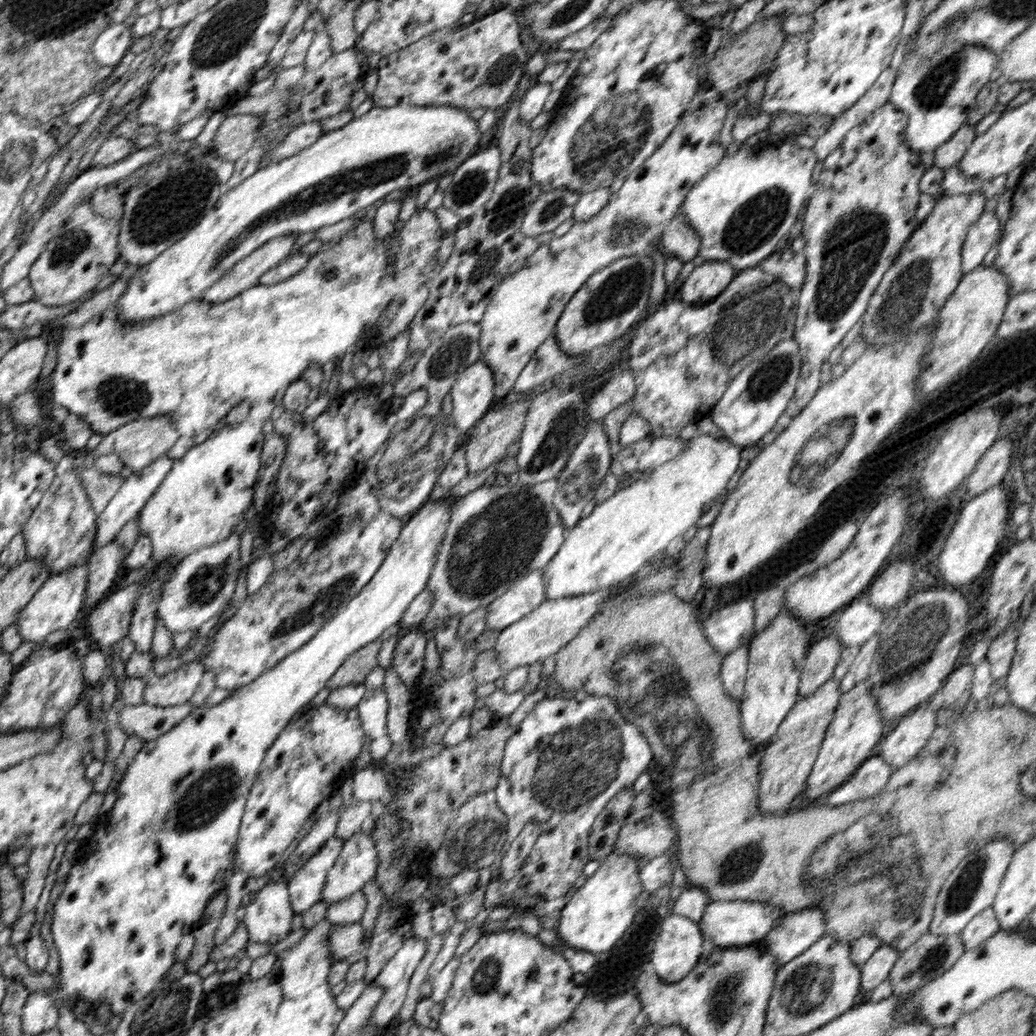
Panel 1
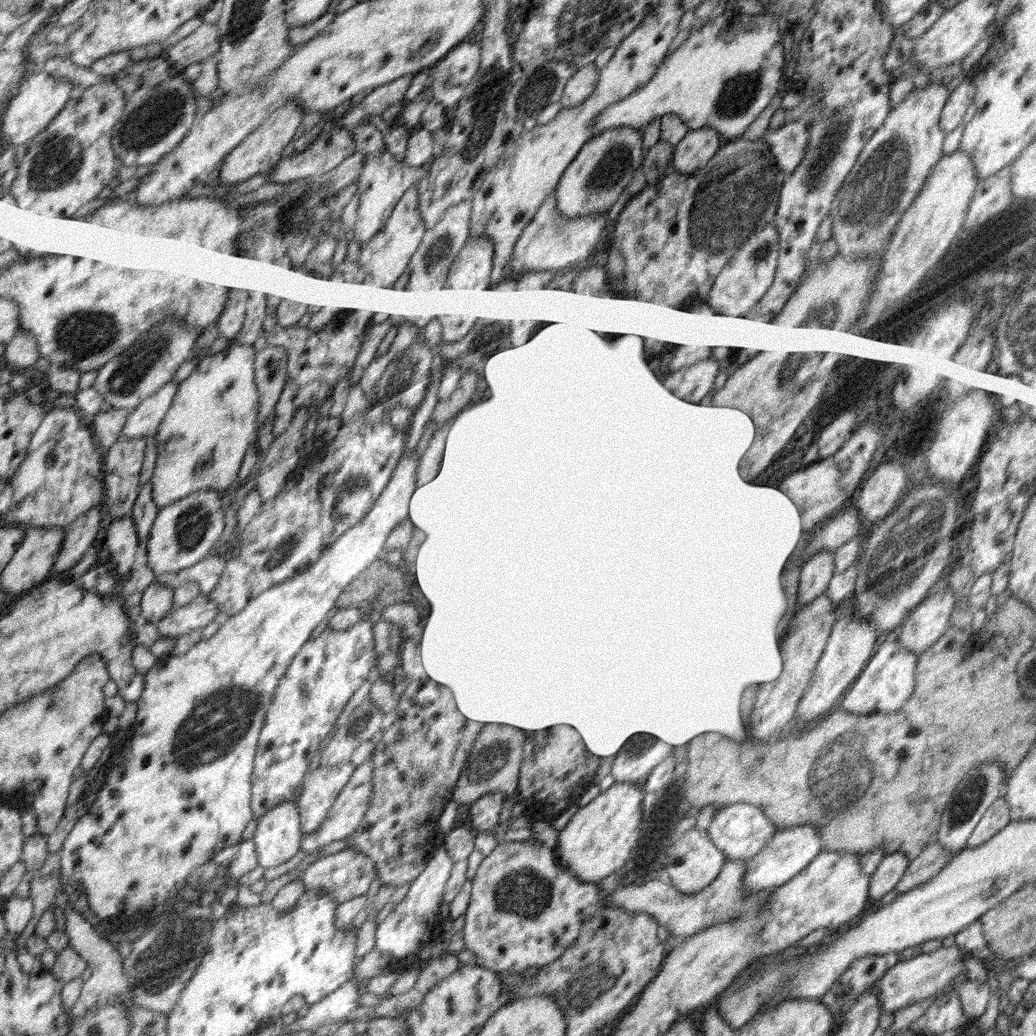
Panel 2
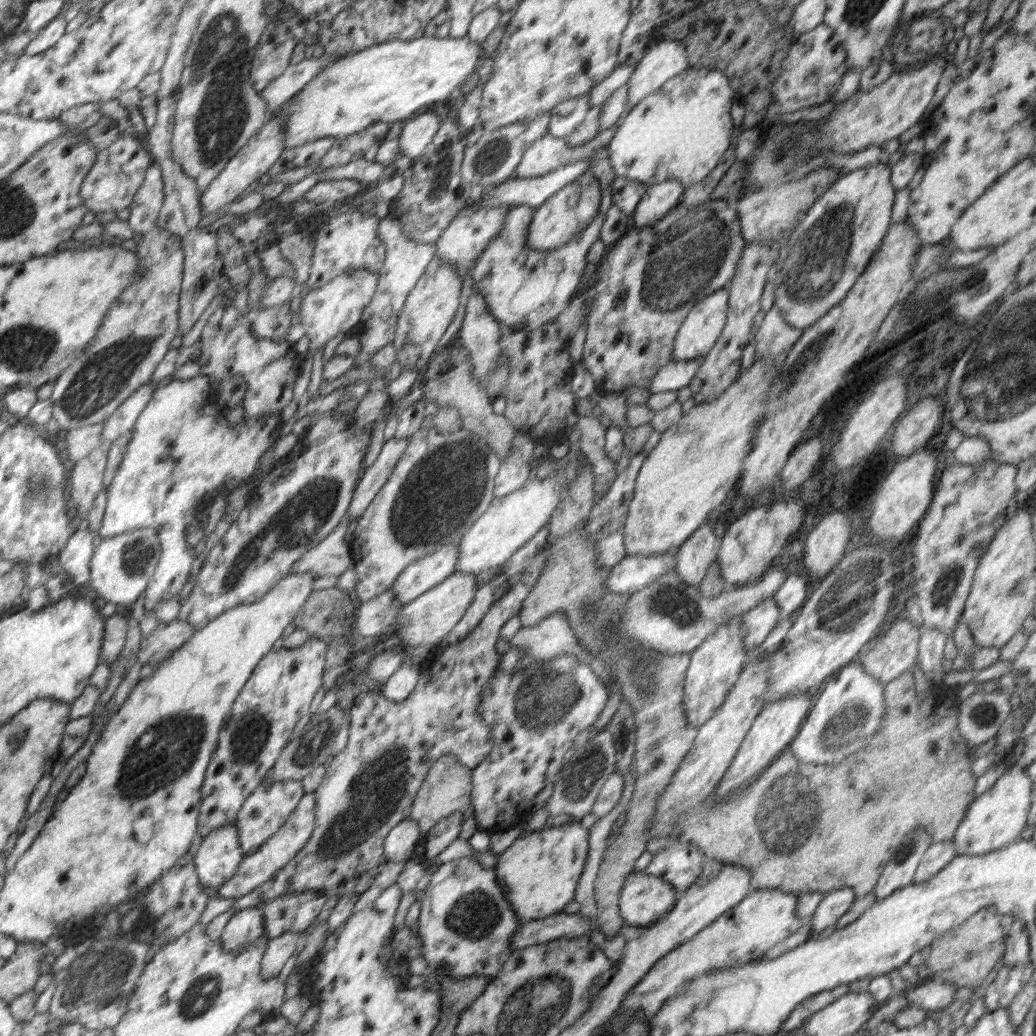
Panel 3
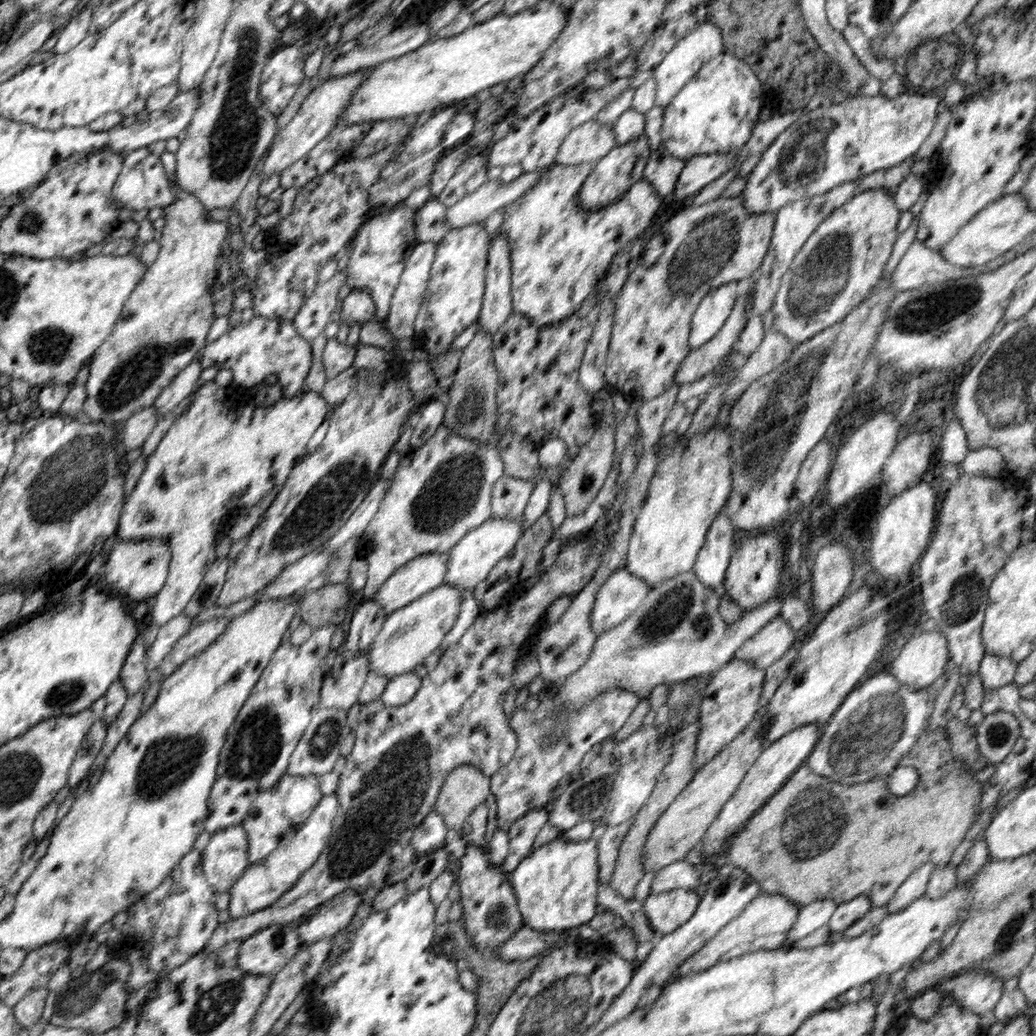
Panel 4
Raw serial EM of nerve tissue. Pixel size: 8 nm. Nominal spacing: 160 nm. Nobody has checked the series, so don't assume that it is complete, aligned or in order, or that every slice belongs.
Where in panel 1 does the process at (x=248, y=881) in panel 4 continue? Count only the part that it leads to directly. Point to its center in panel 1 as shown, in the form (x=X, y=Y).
(x=357, y=863)

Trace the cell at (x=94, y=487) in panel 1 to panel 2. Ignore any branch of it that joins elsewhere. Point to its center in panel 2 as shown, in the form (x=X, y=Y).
(x=107, y=426)

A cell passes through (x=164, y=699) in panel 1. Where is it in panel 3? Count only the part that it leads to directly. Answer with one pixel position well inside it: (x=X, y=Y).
(x=171, y=637)

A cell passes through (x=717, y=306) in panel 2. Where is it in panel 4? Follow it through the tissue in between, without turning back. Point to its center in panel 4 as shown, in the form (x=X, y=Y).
(x=712, y=314)

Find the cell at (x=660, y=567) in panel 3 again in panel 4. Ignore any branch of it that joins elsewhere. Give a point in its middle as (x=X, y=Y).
(x=623, y=592)

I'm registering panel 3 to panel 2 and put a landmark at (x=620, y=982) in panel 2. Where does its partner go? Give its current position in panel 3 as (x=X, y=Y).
(x=565, y=1008)

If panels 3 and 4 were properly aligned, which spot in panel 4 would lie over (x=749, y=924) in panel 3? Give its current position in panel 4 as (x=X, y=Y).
(x=767, y=925)

